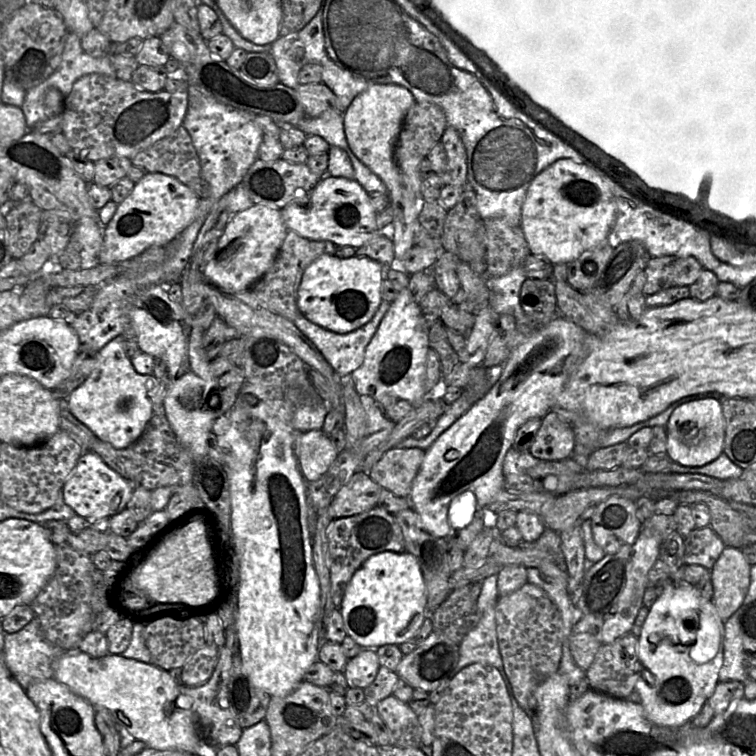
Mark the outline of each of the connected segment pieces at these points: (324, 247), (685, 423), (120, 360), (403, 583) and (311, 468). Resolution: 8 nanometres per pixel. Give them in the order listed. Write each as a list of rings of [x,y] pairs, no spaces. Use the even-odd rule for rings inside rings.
[[[288,230],[280,251],[268,272],[257,281],[251,290],[259,304],[270,312],[293,322],[301,314],[297,306],[299,285],[305,269],[322,255],[333,255],[336,245],[330,241],[315,241]]]
[[[705,398],[686,402],[671,414],[667,425],[667,455],[683,466],[703,466],[723,453],[725,420],[719,399]]]
[[[124,337],[111,340],[98,352],[95,369],[86,381],[68,397],[71,413],[101,441],[117,449],[126,449],[145,431],[154,412],[152,400],[160,384],[152,374],[142,375],[134,369],[124,349]]]
[[[384,551],[369,557],[348,583],[340,612],[348,636],[364,649],[400,645],[413,637],[427,617],[426,586],[418,559],[407,551]]]
[[[321,430],[297,433],[295,452],[306,482],[318,480],[336,460],[337,451]]]

